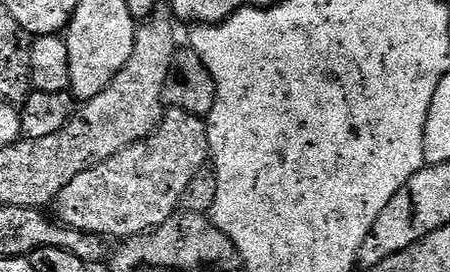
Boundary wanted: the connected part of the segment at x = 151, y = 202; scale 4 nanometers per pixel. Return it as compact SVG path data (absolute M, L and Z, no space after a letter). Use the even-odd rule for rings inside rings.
M174 107L168 108L159 120L159 126L148 137L117 151L117 155L97 163L97 167L81 171L77 179L70 181L54 199L54 216L63 225L73 227L77 231L96 233L104 239L105 231L111 231L111 239L126 239L135 237L138 233L147 233L150 229L156 229L158 225L165 223L165 219L169 219L177 212L185 186L193 179L193 175L197 175L197 171L201 171L203 165L208 164L208 161L206 120Z

